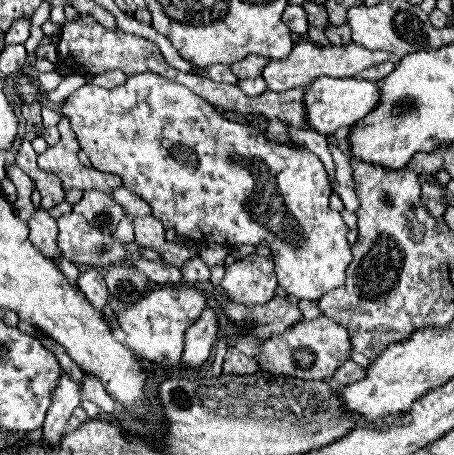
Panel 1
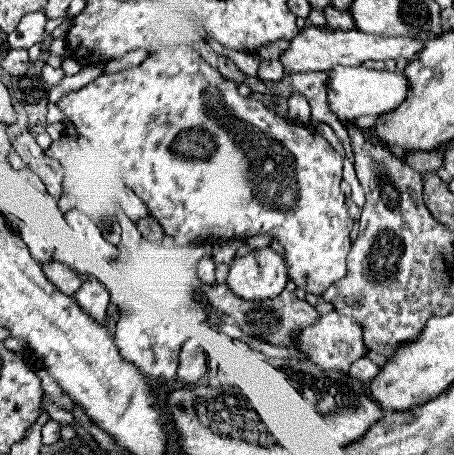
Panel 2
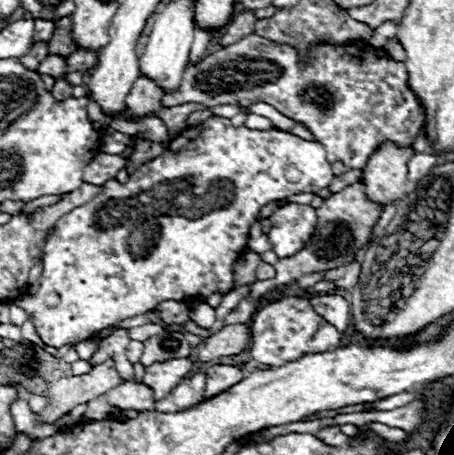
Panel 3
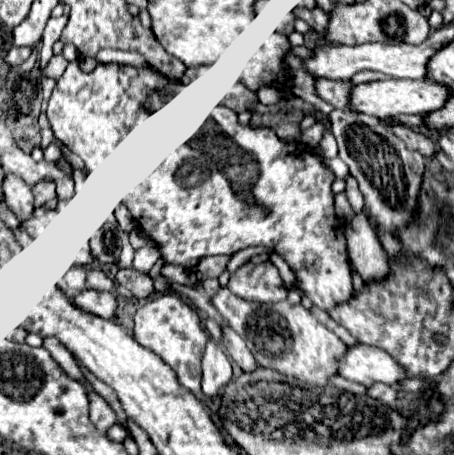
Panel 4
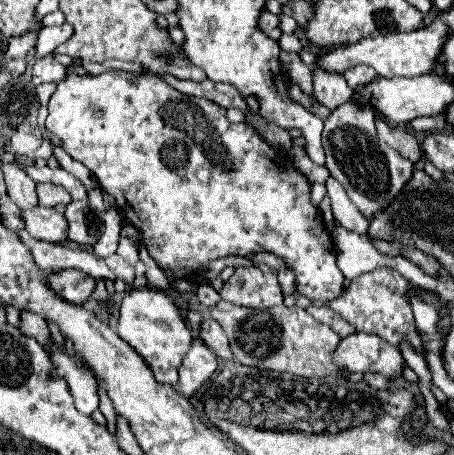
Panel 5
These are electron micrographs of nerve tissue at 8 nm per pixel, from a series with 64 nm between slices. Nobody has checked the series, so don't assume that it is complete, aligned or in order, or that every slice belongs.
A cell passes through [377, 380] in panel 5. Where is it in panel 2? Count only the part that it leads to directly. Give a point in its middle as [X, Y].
[364, 369]

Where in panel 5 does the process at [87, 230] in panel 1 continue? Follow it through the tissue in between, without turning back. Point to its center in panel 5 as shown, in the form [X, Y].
[49, 225]

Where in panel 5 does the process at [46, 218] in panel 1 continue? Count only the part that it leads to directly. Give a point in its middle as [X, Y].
[21, 189]

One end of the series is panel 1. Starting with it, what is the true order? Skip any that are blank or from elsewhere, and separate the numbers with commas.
1, 2, 3, 4, 5

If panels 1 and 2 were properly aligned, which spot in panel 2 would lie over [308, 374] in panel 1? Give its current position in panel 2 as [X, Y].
[319, 365]

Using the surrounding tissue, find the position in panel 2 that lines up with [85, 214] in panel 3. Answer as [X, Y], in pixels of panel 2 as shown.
[203, 71]

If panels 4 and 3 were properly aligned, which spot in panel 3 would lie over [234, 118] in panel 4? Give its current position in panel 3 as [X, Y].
[120, 182]

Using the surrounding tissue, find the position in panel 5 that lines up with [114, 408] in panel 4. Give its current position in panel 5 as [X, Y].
[95, 395]

